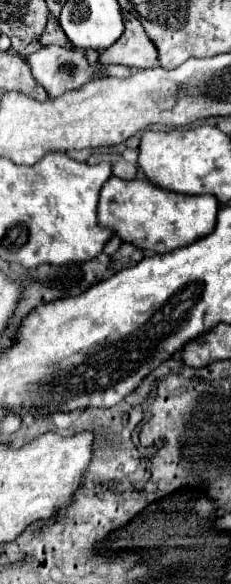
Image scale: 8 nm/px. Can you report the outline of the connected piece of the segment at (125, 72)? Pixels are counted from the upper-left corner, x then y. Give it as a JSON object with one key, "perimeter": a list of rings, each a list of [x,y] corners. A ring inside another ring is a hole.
{"perimeter":[[[49,45],[49,47],[43,47],[41,51],[33,53],[27,57],[29,65],[31,65],[31,71],[33,71],[33,77],[47,89],[47,93],[51,97],[59,97],[63,95],[65,91],[71,91],[71,89],[79,89],[83,87],[85,83],[93,81],[97,77],[97,73],[103,69],[103,73],[107,77],[131,77],[137,73],[135,67],[123,67],[123,65],[101,65],[101,63],[95,63],[93,67],[87,63],[85,59],[85,53],[81,49],[65,49],[65,47],[57,47],[57,45]]]}

